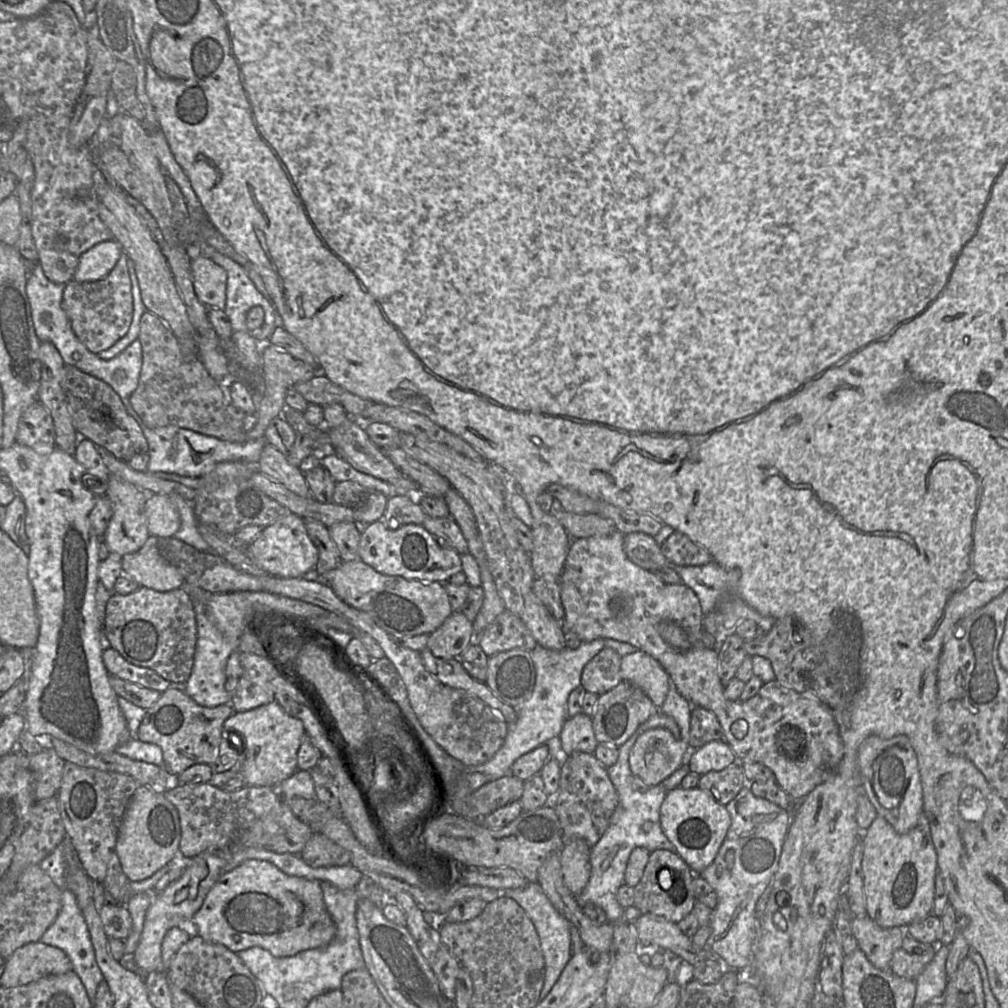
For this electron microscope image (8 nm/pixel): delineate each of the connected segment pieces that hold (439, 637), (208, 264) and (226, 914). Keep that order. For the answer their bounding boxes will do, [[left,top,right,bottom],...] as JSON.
[[427,611,473,658],[191,255,227,311],[192,860,336,957]]

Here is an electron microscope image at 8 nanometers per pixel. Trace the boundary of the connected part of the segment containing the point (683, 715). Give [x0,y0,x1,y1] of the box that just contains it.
[659,680,693,764]

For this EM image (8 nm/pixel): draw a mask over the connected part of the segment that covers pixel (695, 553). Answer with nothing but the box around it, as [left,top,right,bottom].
[660,531,713,566]

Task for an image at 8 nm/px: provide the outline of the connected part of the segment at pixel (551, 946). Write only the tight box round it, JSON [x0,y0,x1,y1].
[501,882,571,1003]

